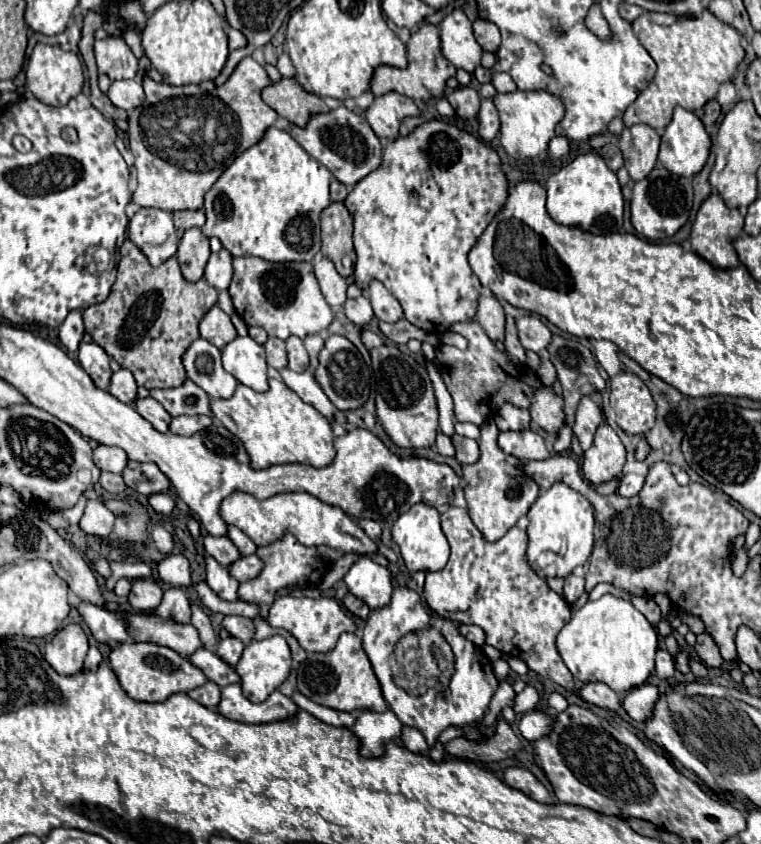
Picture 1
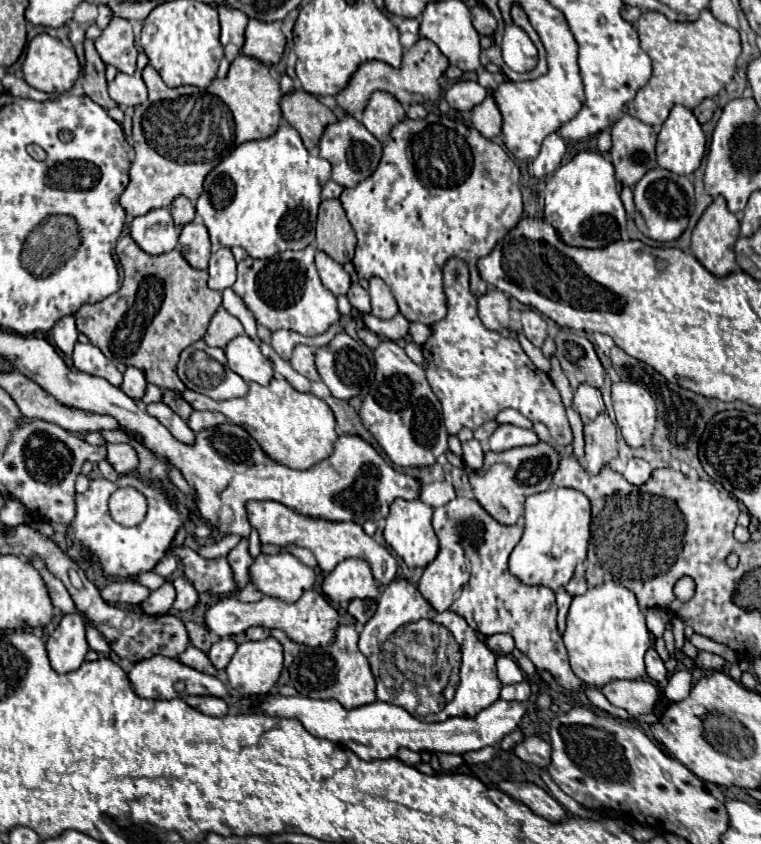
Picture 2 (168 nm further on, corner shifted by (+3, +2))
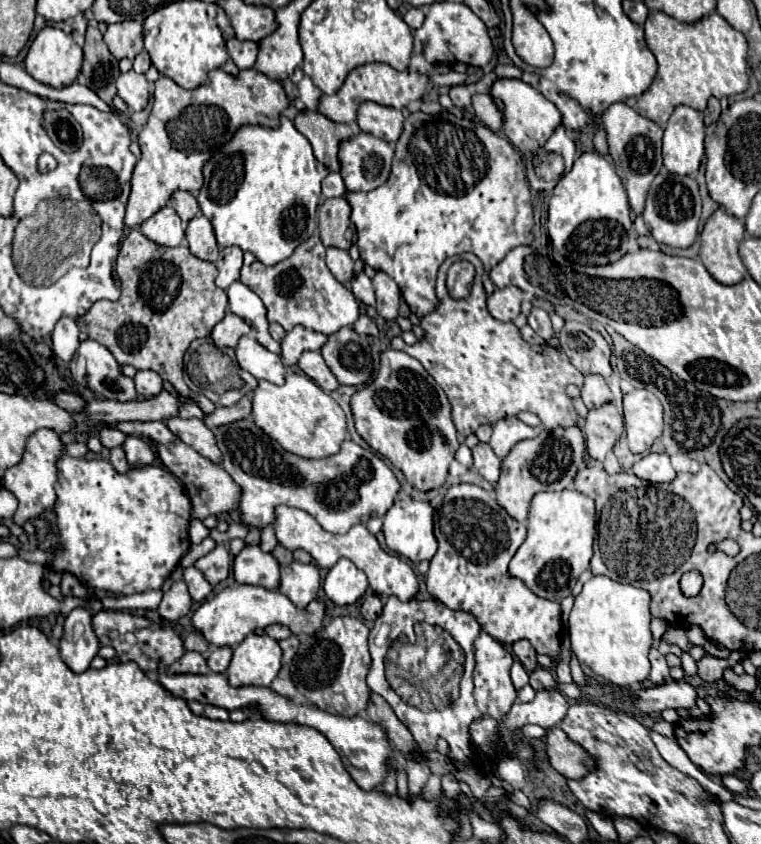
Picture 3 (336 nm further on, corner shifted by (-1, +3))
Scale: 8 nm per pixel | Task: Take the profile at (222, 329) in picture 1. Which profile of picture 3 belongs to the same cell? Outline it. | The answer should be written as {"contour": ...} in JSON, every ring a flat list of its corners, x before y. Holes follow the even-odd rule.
{"contour":[[226,313,224,319,212,329,212,339,214,339,214,345,218,349,222,347,236,347,238,339,248,335,250,333,250,327,244,319,240,319,238,315,234,313]]}

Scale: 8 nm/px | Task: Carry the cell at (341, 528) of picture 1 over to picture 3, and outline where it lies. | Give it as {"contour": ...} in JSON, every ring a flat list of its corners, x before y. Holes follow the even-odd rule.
{"contour":[[280,505,280,507,276,507,274,531,276,531,278,543,282,543,290,551,294,551,294,549,308,551,314,557,314,561,320,567,324,567,324,569,334,567,340,557,350,559,358,569,362,569,366,573,368,583,370,583,370,587,374,589,376,595,382,595,382,597,396,595,402,601,408,601,408,599,416,597,416,593,418,593,418,581,416,581,416,575,414,575,412,567,406,561,402,561,398,555,390,555,390,553,382,551,380,543,368,531,366,524,367,522,354,525,344,535,332,535,332,533,324,531,308,513,300,511,300,509,292,509,292,507]]}

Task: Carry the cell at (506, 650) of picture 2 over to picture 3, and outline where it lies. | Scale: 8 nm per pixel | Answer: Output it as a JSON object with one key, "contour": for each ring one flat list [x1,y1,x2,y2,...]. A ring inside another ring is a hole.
{"contour":[[520,639,520,641,512,643,512,653,522,661,522,665,528,673,532,673,540,667,538,661,536,661,536,653,534,653,534,649,530,647,530,643,526,639]]}

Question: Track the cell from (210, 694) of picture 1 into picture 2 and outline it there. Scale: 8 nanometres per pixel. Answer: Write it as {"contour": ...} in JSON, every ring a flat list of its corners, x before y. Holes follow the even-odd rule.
{"contour":[[186,696,184,702,196,710,200,710,202,714,208,716,226,716,228,714,228,706,224,700,220,698,212,698,212,696]]}

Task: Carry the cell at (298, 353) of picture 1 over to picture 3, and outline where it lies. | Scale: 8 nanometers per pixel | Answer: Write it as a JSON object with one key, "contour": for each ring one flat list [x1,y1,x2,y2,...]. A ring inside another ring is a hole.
{"contour":[[304,351,304,355,298,361,298,367,318,385,322,387,326,393,334,391,338,387,336,377,332,375,332,371,326,367,322,355,318,351]]}

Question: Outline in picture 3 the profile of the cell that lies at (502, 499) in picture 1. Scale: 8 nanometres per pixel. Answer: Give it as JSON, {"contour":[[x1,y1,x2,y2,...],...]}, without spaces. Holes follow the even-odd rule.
{"contour":[[558,429,558,431,544,431,534,439,520,441,512,447,512,451,502,459,502,473,496,483,496,501,508,511,508,515,516,521,524,521,528,515,530,499,540,491,562,491,572,485,572,479,578,471,578,465,584,459,586,443,578,429,578,449,576,447,576,433,574,429]]}

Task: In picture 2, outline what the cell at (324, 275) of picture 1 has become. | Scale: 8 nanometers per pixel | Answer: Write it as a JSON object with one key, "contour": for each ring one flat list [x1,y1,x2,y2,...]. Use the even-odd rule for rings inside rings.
{"contour":[[316,252,316,268,318,268,322,284,334,296,340,296,340,294,348,292,348,288,350,288,350,274,344,270,342,264,338,264,336,260,332,260,324,252]]}

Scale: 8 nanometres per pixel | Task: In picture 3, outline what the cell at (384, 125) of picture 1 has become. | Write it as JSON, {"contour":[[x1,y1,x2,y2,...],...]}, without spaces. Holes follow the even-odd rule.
{"contour":[[364,101,358,109,360,129,388,143,398,141,402,133,402,123,404,123,404,115,394,107,386,107,374,101]]}

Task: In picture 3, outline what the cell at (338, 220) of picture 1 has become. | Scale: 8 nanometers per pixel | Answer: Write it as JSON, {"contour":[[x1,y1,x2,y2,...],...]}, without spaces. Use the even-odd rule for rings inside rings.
{"contour":[[344,197,326,199,318,209,318,229,324,247,350,249,344,233,350,227,350,205]]}

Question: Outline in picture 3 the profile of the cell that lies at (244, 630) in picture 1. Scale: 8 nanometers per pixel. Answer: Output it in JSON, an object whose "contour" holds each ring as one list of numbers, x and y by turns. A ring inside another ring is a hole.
{"contour":[[268,625,266,629,264,629,264,633,266,635,270,635,272,639,276,639,276,641,282,641,282,639,286,639,286,637,290,637,292,633,290,633,290,629,288,627,284,627,284,625]]}

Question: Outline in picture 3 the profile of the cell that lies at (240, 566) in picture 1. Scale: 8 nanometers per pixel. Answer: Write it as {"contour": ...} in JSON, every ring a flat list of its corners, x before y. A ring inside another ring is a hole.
{"contour":[[292,561,290,565,280,565,280,587,278,591,286,595,296,607,306,607,316,599,320,587,320,573,312,563]]}

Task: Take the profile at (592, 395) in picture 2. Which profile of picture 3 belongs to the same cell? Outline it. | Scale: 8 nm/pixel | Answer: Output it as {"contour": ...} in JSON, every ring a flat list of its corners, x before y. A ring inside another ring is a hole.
{"contour":[[586,375,580,391,582,391,580,397,588,409,596,409,596,407,602,407,604,403,612,401,612,391,610,391,606,379,600,375]]}

